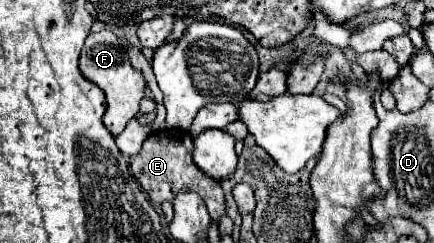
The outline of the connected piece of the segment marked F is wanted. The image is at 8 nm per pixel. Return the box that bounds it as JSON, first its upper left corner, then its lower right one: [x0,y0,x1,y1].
[79,26,147,136]

